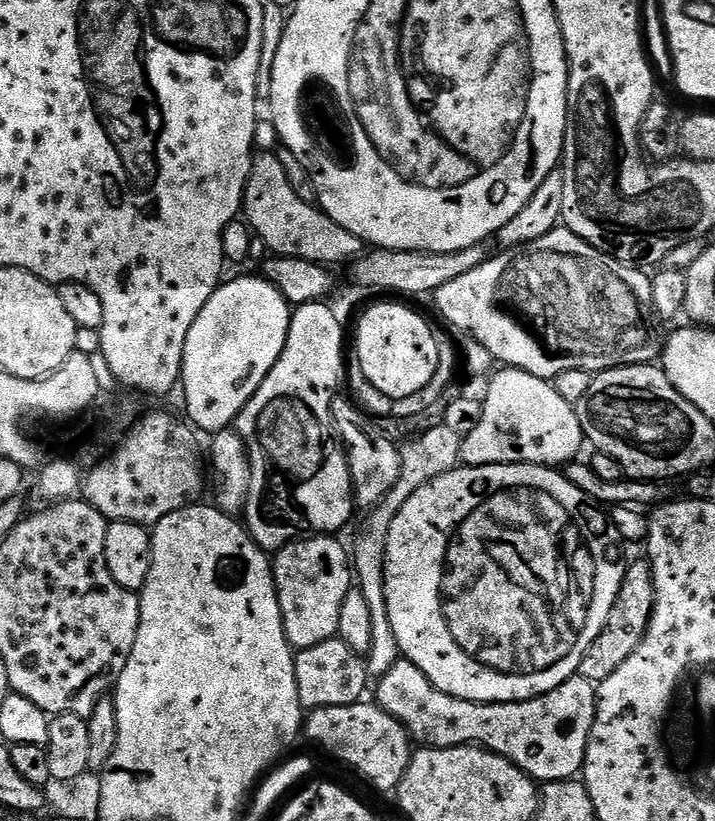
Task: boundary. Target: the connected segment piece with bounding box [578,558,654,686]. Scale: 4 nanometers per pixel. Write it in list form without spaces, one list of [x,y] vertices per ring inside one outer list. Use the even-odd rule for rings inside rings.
[[[640,558],[625,567],[618,598],[614,598],[614,606],[610,609],[610,618],[606,618],[602,634],[598,634],[598,638],[594,638],[594,642],[586,650],[580,663],[579,676],[597,686],[606,678],[610,678],[610,674],[614,674],[614,670],[618,670],[618,666],[622,666],[622,662],[626,662],[626,658],[634,654],[638,642],[642,642],[652,617],[653,602],[652,565],[647,559]]]

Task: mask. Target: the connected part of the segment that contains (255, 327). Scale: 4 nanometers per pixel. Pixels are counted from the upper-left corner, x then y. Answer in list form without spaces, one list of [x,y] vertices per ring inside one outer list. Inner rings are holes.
[[[260,274],[240,276],[237,280],[225,279],[220,287],[214,290],[210,302],[206,302],[198,318],[194,318],[190,334],[186,334],[180,371],[184,404],[188,407],[187,419],[201,433],[204,431],[208,432],[207,434],[215,434],[231,429],[235,425],[236,418],[246,406],[248,399],[258,390],[266,374],[270,374],[274,362],[278,362],[282,346],[286,346],[286,334],[290,330],[292,313],[293,309],[288,300],[276,289],[276,285],[265,280]]]

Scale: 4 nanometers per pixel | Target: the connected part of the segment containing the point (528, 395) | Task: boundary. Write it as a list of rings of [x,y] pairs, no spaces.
[[[504,366],[499,370],[491,373],[487,381],[488,393],[482,396],[482,422],[478,422],[478,426],[474,426],[474,430],[470,430],[470,434],[460,441],[460,460],[469,468],[481,468],[487,464],[563,466],[575,461],[580,447],[586,444],[584,431],[575,407],[558,394],[555,383],[526,374],[521,368]]]

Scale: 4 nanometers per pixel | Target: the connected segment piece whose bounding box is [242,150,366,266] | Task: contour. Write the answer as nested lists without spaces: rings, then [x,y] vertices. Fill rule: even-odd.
[[[275,151],[253,155],[252,169],[244,187],[242,216],[255,239],[269,248],[273,257],[289,256],[321,266],[355,261],[365,251],[364,241],[338,226],[316,204],[307,204],[294,194]]]

